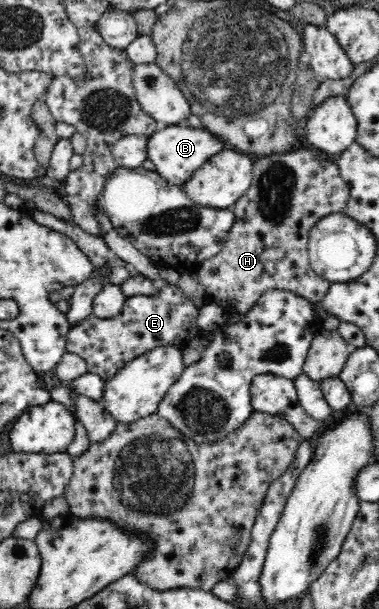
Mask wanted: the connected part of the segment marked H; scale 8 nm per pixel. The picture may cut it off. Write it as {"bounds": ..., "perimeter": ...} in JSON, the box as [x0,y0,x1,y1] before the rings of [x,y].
{"bounds":[196,147,350,316],"perimeter":[[[312,147],[255,157],[252,176],[251,187],[230,208],[235,214],[235,222],[227,232],[221,251],[196,268],[206,302],[215,303],[242,316],[251,312],[261,295],[270,290],[291,291],[310,302],[320,302],[327,294],[330,282],[311,269],[307,249],[309,232],[322,217],[344,212],[350,198],[348,183],[341,177],[335,160],[318,154]]]}

